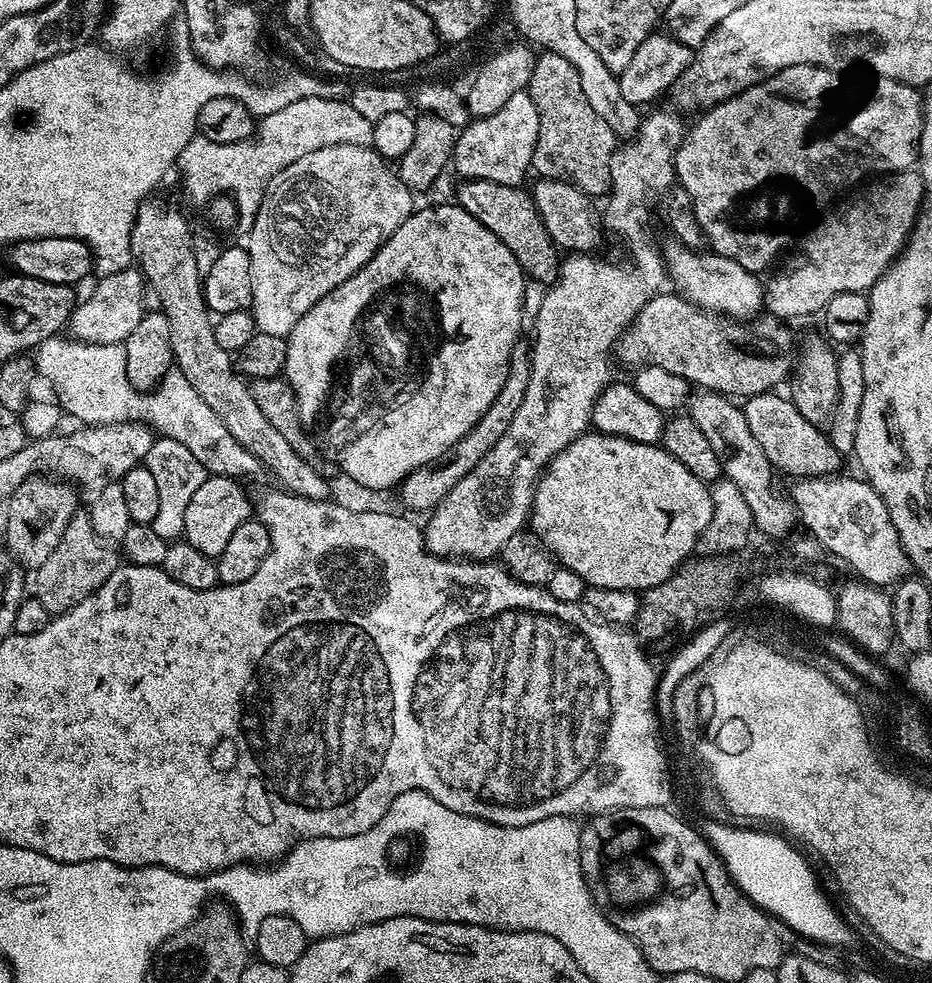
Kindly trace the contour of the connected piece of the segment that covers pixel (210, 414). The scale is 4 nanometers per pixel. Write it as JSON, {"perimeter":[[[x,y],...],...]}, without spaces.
{"perimeter":[[[57,334],[49,340],[44,340],[39,348],[35,349],[34,363],[37,373],[41,377],[45,376],[52,383],[52,388],[56,391],[55,402],[68,416],[70,414],[74,419],[80,420],[76,422],[84,426],[139,422],[148,425],[161,437],[174,442],[182,442],[182,446],[186,446],[186,450],[190,450],[190,454],[194,454],[194,458],[202,462],[205,473],[214,476],[245,478],[244,476],[256,476],[262,472],[262,465],[258,462],[258,458],[254,458],[254,454],[250,454],[250,450],[246,450],[246,446],[242,446],[238,438],[234,438],[234,434],[226,430],[226,422],[222,422],[222,418],[218,418],[218,414],[214,414],[214,410],[206,406],[206,401],[198,394],[198,390],[194,390],[194,386],[186,382],[186,374],[182,374],[180,368],[173,366],[168,369],[166,377],[168,396],[163,396],[160,390],[153,391],[151,394],[141,394],[136,391],[136,387],[126,374],[126,350],[123,343],[87,344],[75,338],[63,340],[62,337],[63,335]]]}

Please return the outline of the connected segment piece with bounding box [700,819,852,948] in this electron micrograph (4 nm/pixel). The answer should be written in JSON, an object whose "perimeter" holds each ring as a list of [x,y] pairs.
{"perimeter":[[[707,819],[700,830],[744,895],[769,915],[778,916],[799,937],[820,944],[845,947],[852,938],[849,924],[821,892],[809,864],[788,844],[790,842],[785,837],[782,839],[766,832],[738,828],[723,822]]]}

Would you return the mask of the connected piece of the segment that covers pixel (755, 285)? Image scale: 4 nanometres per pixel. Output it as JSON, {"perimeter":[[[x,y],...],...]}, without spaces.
{"perimeter":[[[675,238],[669,239],[668,245],[663,245],[662,255],[667,275],[676,283],[675,291],[691,304],[696,304],[717,316],[726,316],[734,320],[749,321],[764,308],[765,285],[760,284],[761,277],[757,273],[738,266],[725,256],[707,254],[687,248]]]}

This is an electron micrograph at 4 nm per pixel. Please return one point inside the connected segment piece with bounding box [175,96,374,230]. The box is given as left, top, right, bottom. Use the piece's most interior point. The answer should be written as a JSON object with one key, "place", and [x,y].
{"place":[243,169]}

